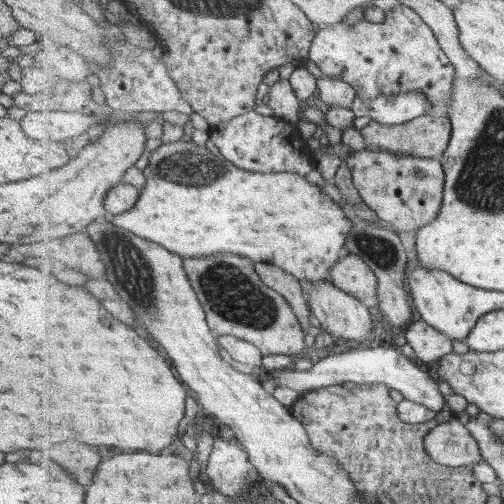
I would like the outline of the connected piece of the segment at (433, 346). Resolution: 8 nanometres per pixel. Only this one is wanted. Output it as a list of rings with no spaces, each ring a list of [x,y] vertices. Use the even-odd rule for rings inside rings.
[[[416,317],[403,333],[421,363],[437,362],[443,356],[453,353],[452,339],[421,318]]]

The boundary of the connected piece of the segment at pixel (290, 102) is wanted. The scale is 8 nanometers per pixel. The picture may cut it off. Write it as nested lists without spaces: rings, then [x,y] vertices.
[[[279,80],[269,89],[270,100],[267,105],[267,111],[275,117],[297,124],[302,118],[301,111],[304,104],[298,99],[296,93],[292,90],[290,80]]]

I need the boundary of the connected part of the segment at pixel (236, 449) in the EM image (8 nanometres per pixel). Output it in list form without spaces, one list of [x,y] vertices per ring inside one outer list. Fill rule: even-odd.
[[[218,437],[215,440],[214,449],[207,462],[206,476],[210,480],[211,490],[217,497],[243,497],[246,503],[253,501],[248,499],[249,492],[253,488],[255,480],[255,466],[249,460],[248,452],[236,440],[222,440]]]

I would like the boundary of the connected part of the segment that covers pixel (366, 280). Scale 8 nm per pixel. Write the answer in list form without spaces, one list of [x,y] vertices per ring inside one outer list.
[[[344,253],[331,267],[331,281],[359,300],[373,296],[377,299],[379,278],[361,257],[353,253]]]

